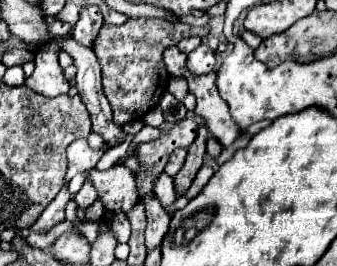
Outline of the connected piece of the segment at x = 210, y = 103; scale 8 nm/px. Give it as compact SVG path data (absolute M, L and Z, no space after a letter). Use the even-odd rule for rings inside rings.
M212 71L204 77L190 79L188 83L194 85L190 87L190 93L196 95L196 115L204 119L212 137L216 137L222 147L228 147L240 135L240 127L236 127L236 121L232 121L232 115L228 113L228 105L216 91L216 73Z

